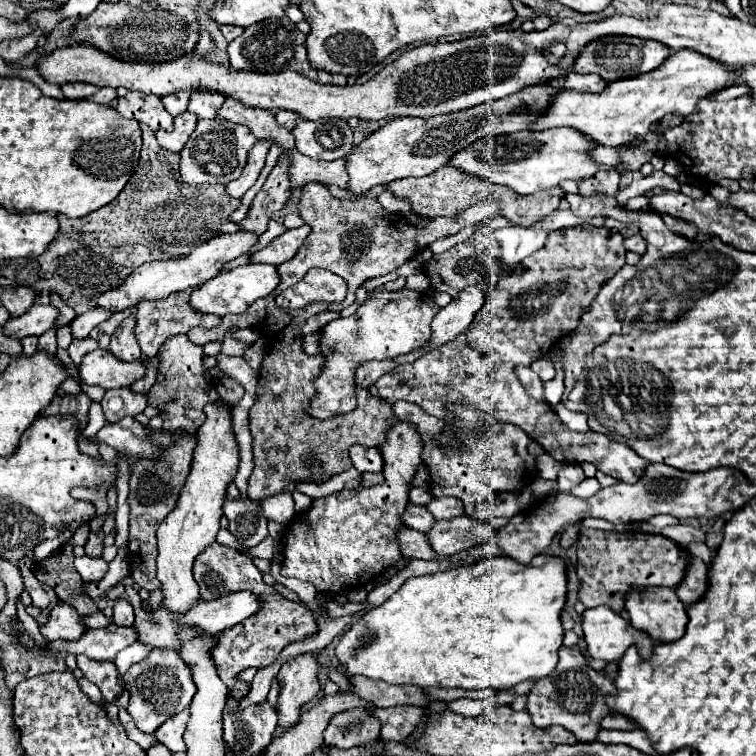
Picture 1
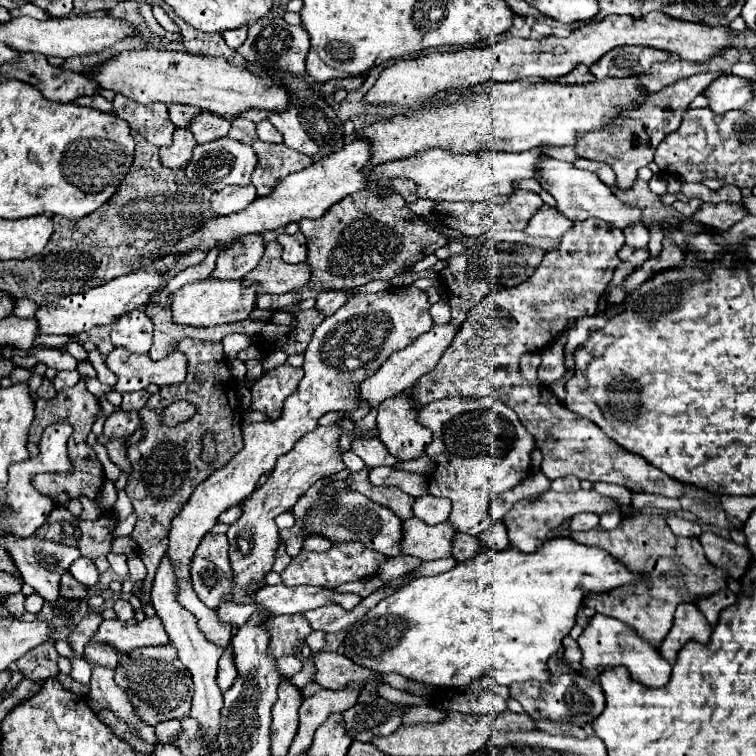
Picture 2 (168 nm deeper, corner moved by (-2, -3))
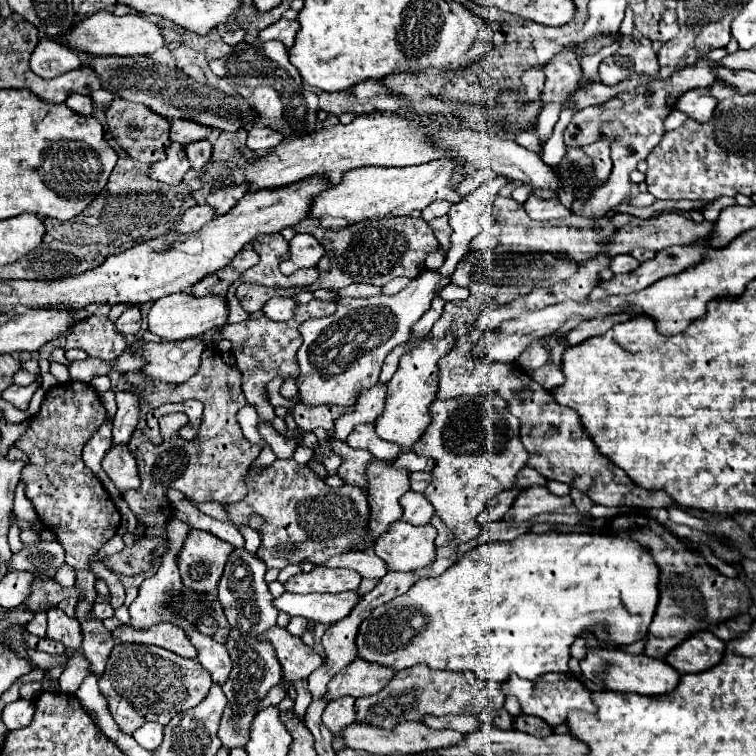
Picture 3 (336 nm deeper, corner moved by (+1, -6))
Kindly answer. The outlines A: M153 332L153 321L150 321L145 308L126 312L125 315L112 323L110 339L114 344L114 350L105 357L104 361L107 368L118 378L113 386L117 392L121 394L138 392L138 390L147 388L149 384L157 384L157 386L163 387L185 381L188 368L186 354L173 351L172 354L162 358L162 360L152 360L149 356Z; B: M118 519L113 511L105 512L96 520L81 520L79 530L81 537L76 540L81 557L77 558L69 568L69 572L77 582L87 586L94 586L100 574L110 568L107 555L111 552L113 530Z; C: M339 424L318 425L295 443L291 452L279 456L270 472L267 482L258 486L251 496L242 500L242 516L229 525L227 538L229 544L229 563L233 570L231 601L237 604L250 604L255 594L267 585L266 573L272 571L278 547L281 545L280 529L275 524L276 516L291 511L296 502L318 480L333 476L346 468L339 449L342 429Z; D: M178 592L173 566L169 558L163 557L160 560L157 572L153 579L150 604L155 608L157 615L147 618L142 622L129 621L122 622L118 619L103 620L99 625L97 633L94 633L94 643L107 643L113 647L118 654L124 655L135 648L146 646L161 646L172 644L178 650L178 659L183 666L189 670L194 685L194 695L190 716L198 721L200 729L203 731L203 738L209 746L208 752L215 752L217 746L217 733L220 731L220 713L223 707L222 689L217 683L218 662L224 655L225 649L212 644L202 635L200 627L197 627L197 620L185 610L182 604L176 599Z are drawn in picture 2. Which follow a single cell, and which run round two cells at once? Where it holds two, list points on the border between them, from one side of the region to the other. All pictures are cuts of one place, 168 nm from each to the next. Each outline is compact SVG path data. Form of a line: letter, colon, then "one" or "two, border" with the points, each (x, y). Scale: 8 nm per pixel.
A: two, border (114, 347), (122, 346), (130, 351), (147, 353)
B: two, border (81, 557), (87, 557), (94, 564), (99, 575)
C: one
D: two, border (157, 615), (163, 629), (170, 642)

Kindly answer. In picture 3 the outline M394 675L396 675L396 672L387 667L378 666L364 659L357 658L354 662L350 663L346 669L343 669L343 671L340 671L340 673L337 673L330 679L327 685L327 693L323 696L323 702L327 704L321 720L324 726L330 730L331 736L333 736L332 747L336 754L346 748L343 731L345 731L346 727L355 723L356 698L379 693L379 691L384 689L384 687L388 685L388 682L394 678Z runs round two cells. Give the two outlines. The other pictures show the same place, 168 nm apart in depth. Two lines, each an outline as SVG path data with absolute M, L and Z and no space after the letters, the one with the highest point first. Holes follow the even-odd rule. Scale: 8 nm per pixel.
M357 658L330 679L323 702L331 703L347 696L360 698L374 695L384 689L394 675L396 672L387 667Z
M351 696L337 699L334 702L327 703L322 714L322 723L333 736L332 747L336 754L346 748L343 731L346 727L355 723L355 701L356 698Z

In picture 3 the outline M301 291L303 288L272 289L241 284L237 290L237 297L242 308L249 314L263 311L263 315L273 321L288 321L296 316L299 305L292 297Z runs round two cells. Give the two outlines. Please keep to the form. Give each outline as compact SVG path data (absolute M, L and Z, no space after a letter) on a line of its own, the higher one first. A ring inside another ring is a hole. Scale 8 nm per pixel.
M241 284L237 290L237 297L242 308L250 314L263 311L267 301L292 298L293 295L301 291L303 288L272 289L260 285Z
M292 298L273 299L264 305L263 315L273 321L288 321L296 316L298 305Z

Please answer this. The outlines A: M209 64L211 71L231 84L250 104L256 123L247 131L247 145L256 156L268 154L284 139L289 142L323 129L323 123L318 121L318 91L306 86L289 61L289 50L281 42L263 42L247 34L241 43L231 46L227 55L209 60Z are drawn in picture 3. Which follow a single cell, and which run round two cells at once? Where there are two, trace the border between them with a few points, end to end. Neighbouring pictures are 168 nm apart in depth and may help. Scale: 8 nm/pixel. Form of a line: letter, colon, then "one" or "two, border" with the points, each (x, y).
A: two, border (255, 126), (260, 125), (273, 128), (284, 138)

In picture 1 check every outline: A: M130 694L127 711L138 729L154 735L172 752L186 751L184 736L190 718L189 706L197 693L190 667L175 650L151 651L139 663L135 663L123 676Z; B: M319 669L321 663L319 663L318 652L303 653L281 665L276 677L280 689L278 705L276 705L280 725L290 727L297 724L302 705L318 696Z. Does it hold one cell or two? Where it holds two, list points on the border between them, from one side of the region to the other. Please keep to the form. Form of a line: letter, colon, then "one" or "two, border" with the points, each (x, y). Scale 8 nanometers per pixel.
A: two, border (187, 710), (176, 712), (169, 717), (155, 730), (154, 734)
B: one

